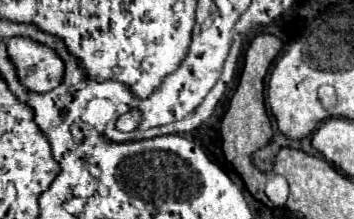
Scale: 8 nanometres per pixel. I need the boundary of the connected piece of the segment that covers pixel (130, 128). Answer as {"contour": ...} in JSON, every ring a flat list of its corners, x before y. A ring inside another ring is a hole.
{"contour":[[130,110,130,114,124,114,124,116,120,116,120,118,116,120,116,128,118,128,120,132,134,132,140,122,142,122,140,112]]}

